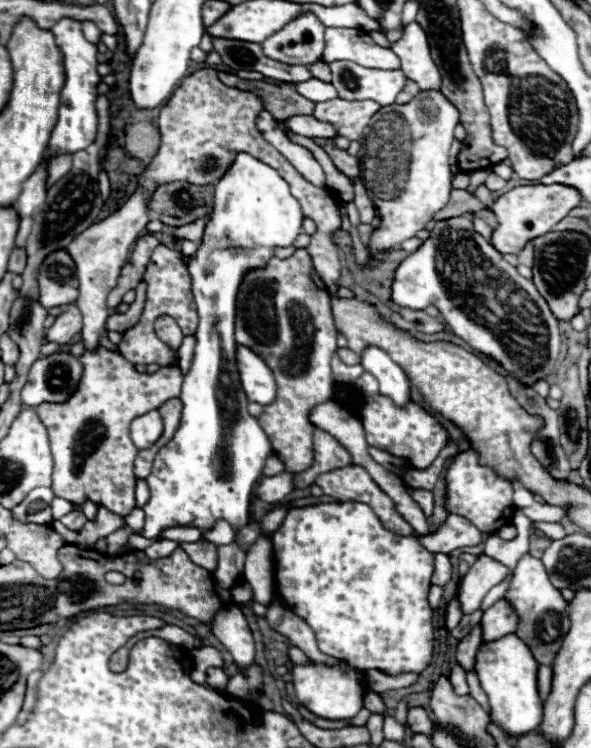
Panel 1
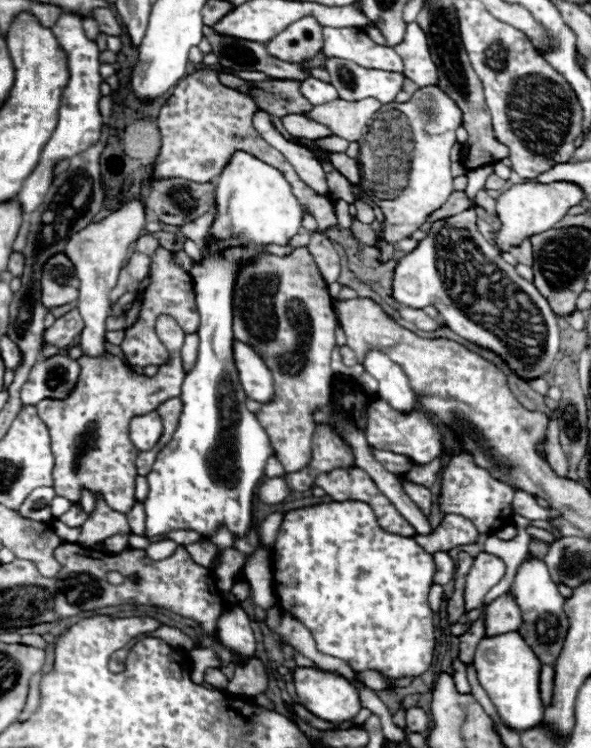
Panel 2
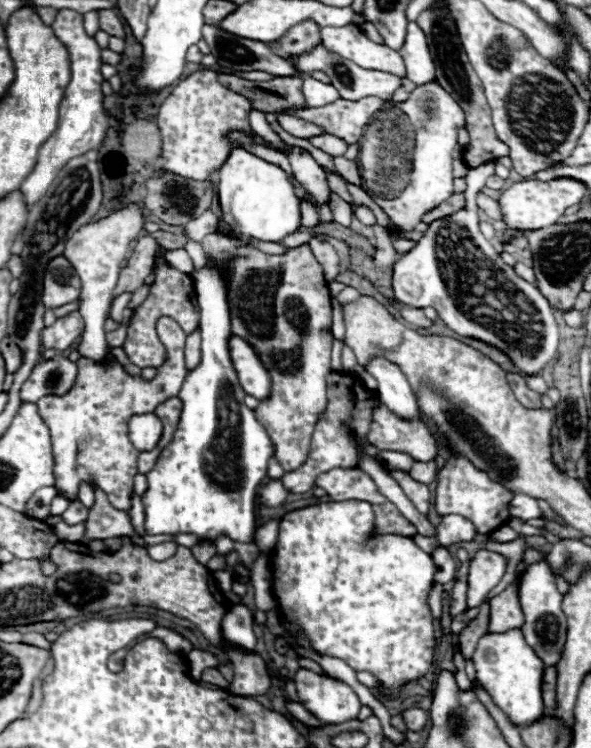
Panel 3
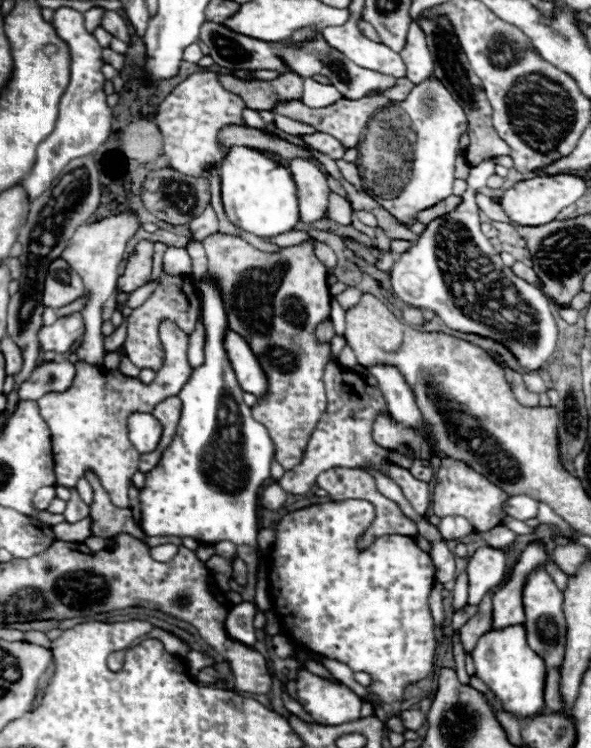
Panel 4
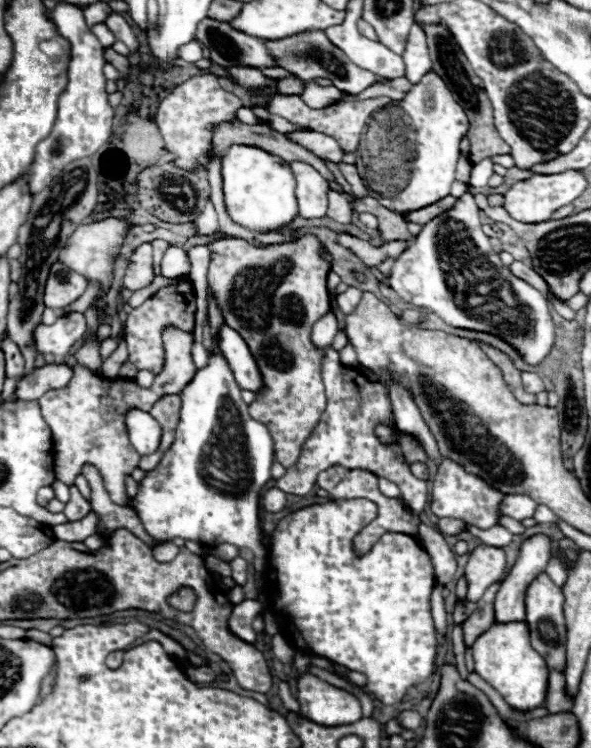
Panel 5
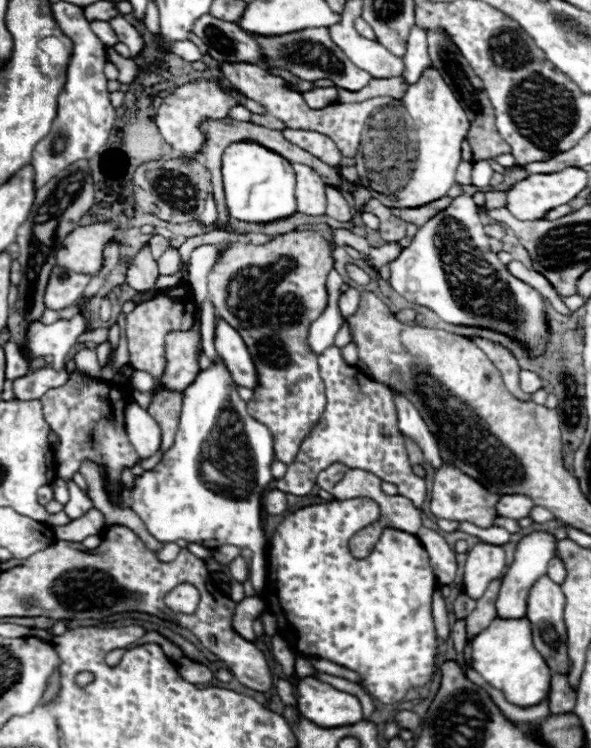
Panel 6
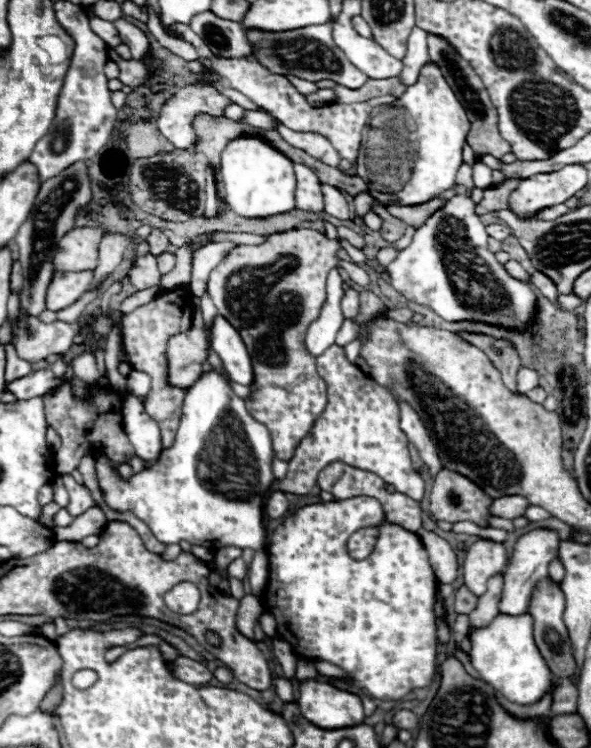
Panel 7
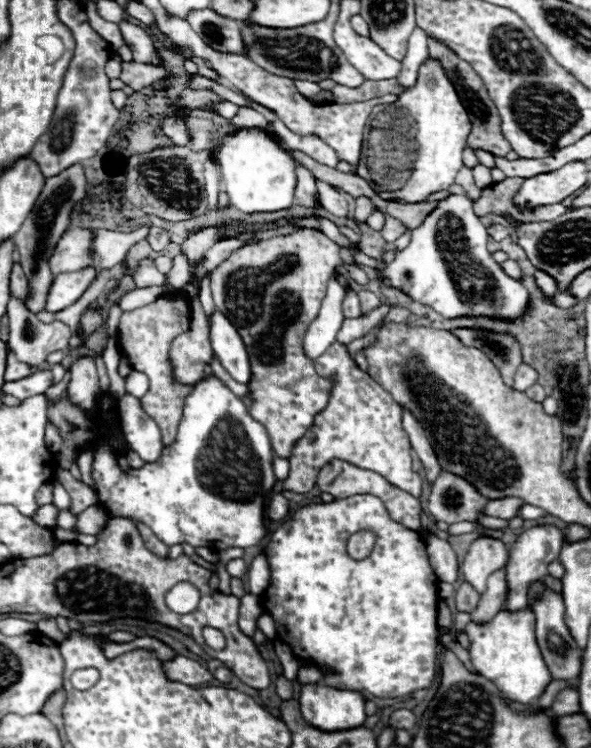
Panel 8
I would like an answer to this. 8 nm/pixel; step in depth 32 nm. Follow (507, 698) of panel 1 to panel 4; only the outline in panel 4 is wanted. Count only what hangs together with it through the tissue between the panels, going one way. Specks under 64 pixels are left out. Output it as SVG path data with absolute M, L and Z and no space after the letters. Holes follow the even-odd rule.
M522 626L504 628L502 632L486 632L486 636L478 640L472 660L476 666L476 676L494 692L508 714L528 722L544 708L546 664L542 664L542 658L526 644L526 632Z

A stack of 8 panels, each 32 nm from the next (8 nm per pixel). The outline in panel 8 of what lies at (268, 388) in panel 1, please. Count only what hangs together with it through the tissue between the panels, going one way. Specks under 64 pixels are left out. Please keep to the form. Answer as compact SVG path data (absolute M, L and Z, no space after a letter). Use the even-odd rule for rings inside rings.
M214 312L210 318L210 342L212 350L226 368L226 372L240 384L248 384L252 378L248 352L238 330L228 322L220 312Z

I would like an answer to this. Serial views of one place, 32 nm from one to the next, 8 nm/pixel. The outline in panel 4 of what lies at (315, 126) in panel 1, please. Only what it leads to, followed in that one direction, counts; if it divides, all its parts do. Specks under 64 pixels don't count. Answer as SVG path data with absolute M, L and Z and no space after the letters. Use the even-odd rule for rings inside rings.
M276 114L276 126L288 134L294 134L294 136L304 136L304 134L316 134L318 130L314 130L312 126L308 124L302 124L302 122L296 122L292 118L286 118L286 116L280 116Z

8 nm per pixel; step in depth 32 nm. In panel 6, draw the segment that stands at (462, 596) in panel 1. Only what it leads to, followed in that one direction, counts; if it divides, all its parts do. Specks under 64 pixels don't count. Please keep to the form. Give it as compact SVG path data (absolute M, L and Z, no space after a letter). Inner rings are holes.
M478 542L470 552L464 566L464 584L470 598L478 600L488 584L502 578L506 572L506 554L502 546Z

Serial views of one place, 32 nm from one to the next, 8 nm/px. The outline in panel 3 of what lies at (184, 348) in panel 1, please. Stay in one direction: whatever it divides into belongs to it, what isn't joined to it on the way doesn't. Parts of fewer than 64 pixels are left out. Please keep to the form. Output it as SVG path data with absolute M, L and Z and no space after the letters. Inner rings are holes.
M198 327L193 333L189 334L186 339L186 345L184 349L185 362L189 370L194 369L201 360L201 334Z

